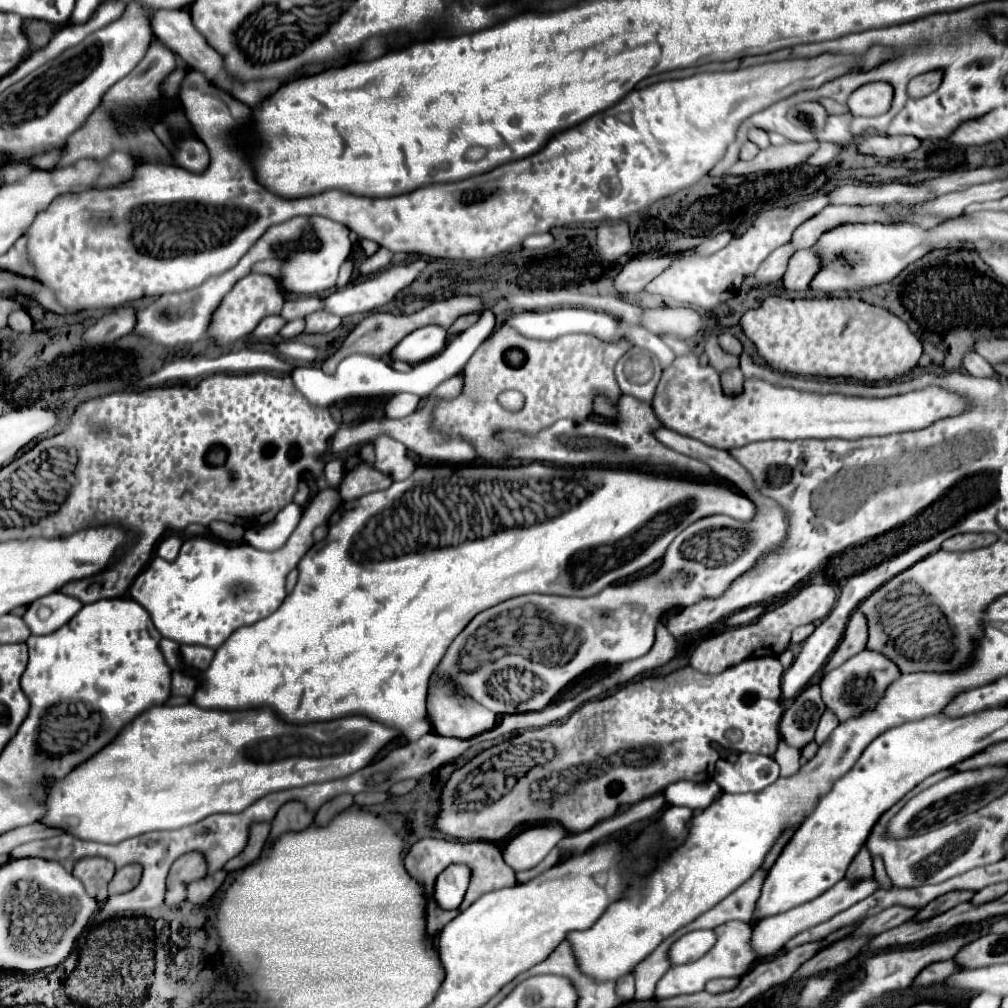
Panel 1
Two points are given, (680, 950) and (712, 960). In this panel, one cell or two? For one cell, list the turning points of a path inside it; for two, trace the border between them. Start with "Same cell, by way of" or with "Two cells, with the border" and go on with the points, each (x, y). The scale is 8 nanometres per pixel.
Two cells, with the border (670, 966), (692, 963), (699, 960), (700, 956), (705, 955), (707, 951), (710, 951), (711, 947), (716, 943), (716, 935), (713, 930)

